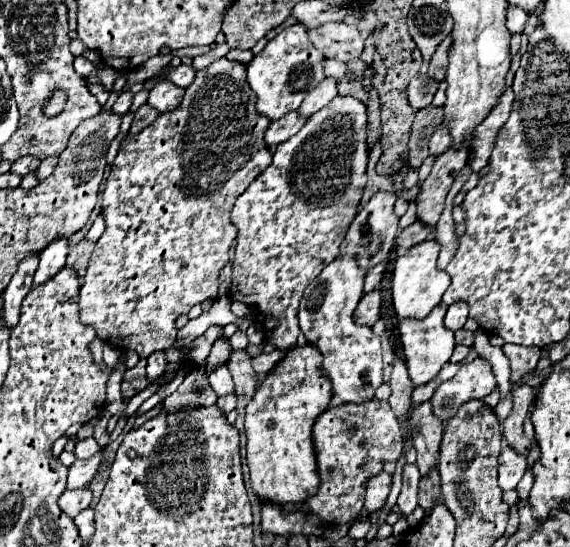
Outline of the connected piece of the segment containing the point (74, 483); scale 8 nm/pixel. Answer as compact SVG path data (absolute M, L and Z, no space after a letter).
M99 451L97 455L89 457L89 459L77 459L71 467L69 467L69 477L67 477L67 489L81 489L85 487L93 475L97 473L97 467L101 463L103 451Z

